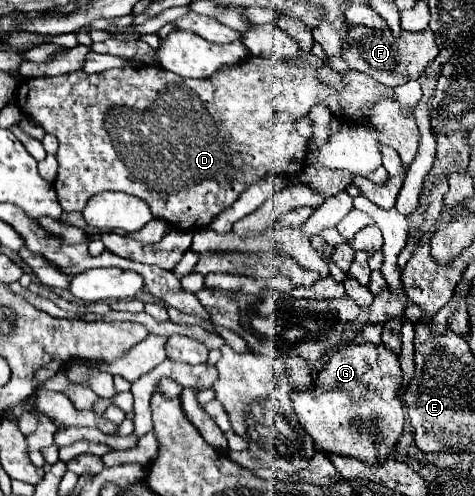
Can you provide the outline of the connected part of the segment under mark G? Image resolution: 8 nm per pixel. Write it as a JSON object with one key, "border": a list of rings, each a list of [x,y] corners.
{"border":[[[346,343],[324,355],[324,365],[314,379],[314,387],[292,395],[292,409],[296,411],[300,425],[312,435],[318,451],[342,453],[348,457],[358,457],[360,461],[366,461],[366,465],[378,465],[384,457],[388,457],[390,449],[402,435],[404,405],[400,399],[400,387],[402,369],[398,355],[390,347],[384,343]]]}

